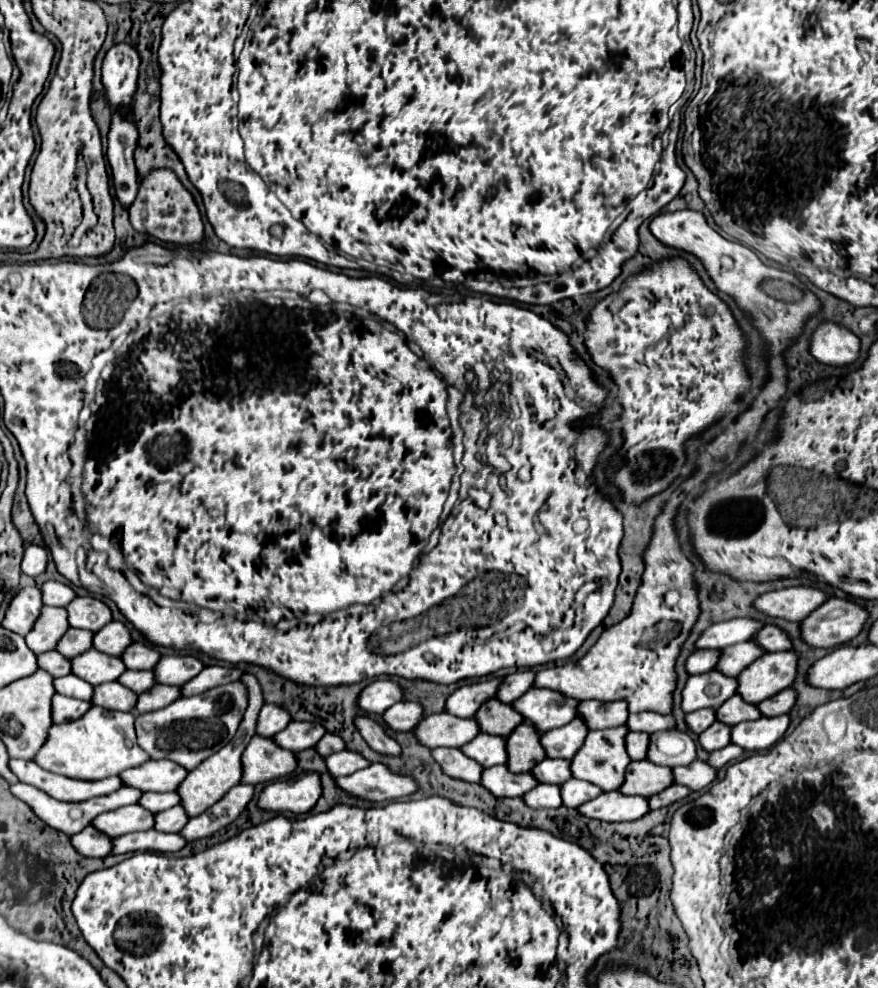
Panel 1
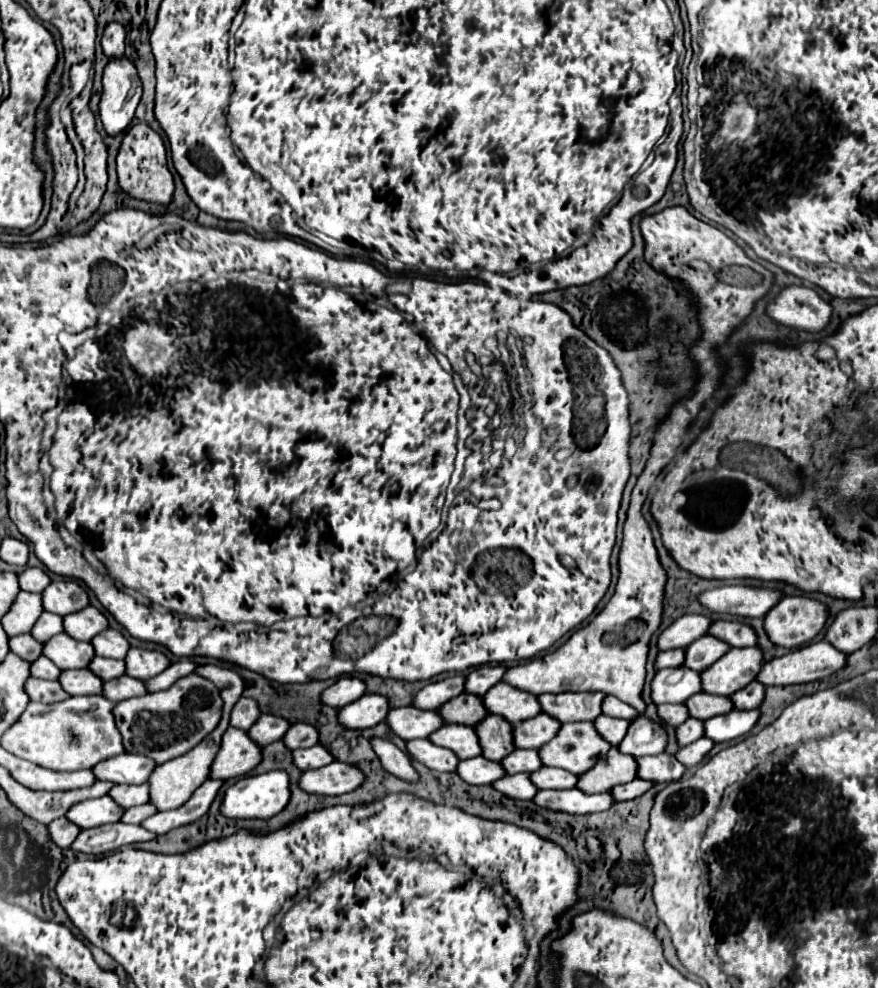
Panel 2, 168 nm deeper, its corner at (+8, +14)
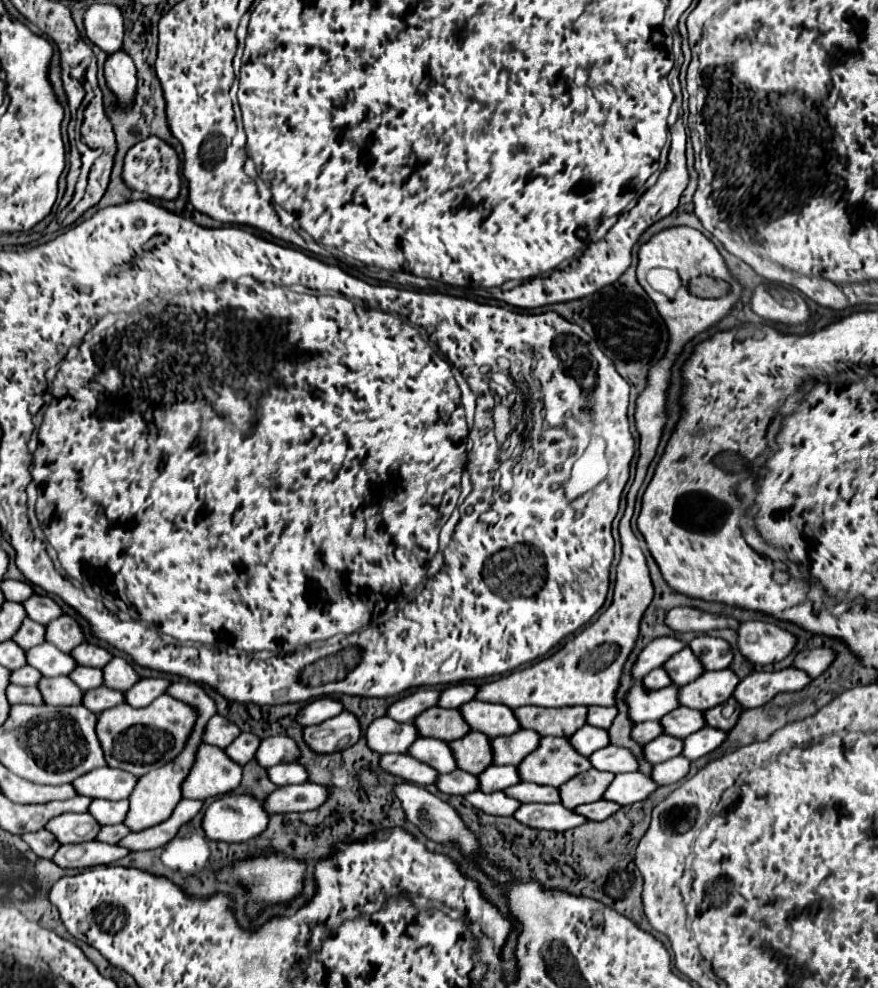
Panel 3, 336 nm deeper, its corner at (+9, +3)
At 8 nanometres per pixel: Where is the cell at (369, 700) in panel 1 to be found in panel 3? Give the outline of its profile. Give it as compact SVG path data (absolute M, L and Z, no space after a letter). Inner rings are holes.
M319 697L301 709L297 719L303 727L309 727L309 725L317 725L317 723L327 721L327 719L339 715L341 711L343 711L341 701L337 701L333 697Z

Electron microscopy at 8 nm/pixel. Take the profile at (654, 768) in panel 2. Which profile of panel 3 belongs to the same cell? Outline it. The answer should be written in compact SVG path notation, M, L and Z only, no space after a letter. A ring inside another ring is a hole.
M641 771L621 773L609 785L603 799L615 801L619 805L631 805L631 803L637 803L637 801L645 801L659 787L661 785L655 785L655 781L651 781L651 775L645 775Z

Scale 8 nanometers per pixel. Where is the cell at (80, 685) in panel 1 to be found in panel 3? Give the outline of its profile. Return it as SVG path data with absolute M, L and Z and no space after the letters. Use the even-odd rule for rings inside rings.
M25 665L25 667L11 673L11 681L15 685L37 685L41 677L43 675L37 669L31 669L31 665Z

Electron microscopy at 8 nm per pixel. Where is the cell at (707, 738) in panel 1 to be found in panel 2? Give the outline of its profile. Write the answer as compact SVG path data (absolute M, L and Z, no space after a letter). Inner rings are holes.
M688 718L686 722L682 722L676 728L676 742L678 742L678 746L688 746L690 742L694 742L694 740L698 740L702 736L704 736L704 726L696 718Z

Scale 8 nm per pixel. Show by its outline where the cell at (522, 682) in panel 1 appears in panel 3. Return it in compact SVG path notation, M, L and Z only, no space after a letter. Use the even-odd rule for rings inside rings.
M459 683L459 685L455 685L455 687L447 687L443 693L441 693L441 697L439 697L439 707L461 707L461 705L465 705L467 701L471 701L473 697L475 697L475 693L477 693L477 685L473 685L473 683Z

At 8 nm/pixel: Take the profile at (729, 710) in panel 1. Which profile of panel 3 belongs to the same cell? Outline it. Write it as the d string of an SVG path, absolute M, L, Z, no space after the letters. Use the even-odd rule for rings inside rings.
M677 707L675 711L667 713L663 719L663 729L667 735L685 739L691 733L697 733L699 729L703 729L707 723L703 721L703 711L697 709L687 709L687 707Z

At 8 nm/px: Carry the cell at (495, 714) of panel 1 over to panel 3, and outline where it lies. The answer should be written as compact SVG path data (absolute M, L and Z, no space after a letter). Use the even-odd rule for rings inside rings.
M431 707L415 719L415 727L421 737L437 737L443 741L455 741L465 737L471 727L463 721L459 709Z

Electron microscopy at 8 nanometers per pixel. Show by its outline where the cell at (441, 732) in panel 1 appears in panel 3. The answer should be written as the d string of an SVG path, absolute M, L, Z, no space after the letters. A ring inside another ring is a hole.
M385 715L369 725L365 737L367 745L377 753L407 753L419 733L413 723L399 723Z

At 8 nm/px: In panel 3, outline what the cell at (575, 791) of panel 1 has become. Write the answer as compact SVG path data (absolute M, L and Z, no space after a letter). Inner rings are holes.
M517 783L513 787L507 787L505 793L509 797L519 799L521 803L559 803L559 789L557 787L545 787L535 783Z

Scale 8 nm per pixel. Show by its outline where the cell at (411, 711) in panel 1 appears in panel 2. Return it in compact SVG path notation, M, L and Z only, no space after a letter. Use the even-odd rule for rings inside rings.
M364 694L356 702L338 710L338 724L348 730L372 728L378 722L384 722L388 710L390 708L384 698L378 698L378 694Z

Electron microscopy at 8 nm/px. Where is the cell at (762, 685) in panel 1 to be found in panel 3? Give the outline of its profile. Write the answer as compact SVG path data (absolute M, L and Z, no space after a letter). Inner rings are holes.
M729 667L721 671L707 671L693 683L681 687L679 703L691 709L707 711L715 705L725 703L733 695L735 685L739 685L739 681L741 679Z

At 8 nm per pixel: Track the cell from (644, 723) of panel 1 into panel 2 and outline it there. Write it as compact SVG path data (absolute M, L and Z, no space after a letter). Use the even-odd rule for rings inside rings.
M606 696L602 702L602 714L612 716L612 718L624 718L624 720L632 720L638 716L636 710L632 710L632 706L628 706L626 702L620 702L616 696Z

